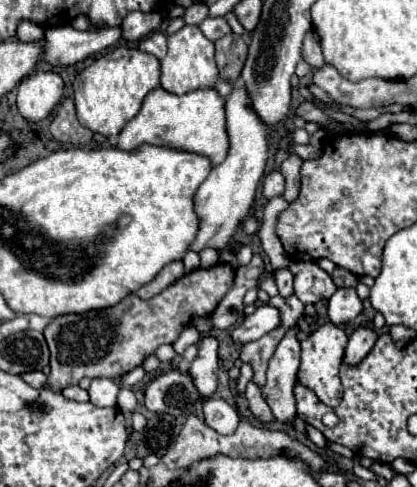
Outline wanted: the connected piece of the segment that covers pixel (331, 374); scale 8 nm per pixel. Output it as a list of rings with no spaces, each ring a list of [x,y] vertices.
[[[333,323],[317,327],[305,341],[301,341],[301,367],[297,373],[297,381],[303,383],[307,389],[311,389],[319,397],[319,401],[329,407],[337,407],[343,397],[339,367],[345,353],[345,345],[347,345],[347,335]]]

